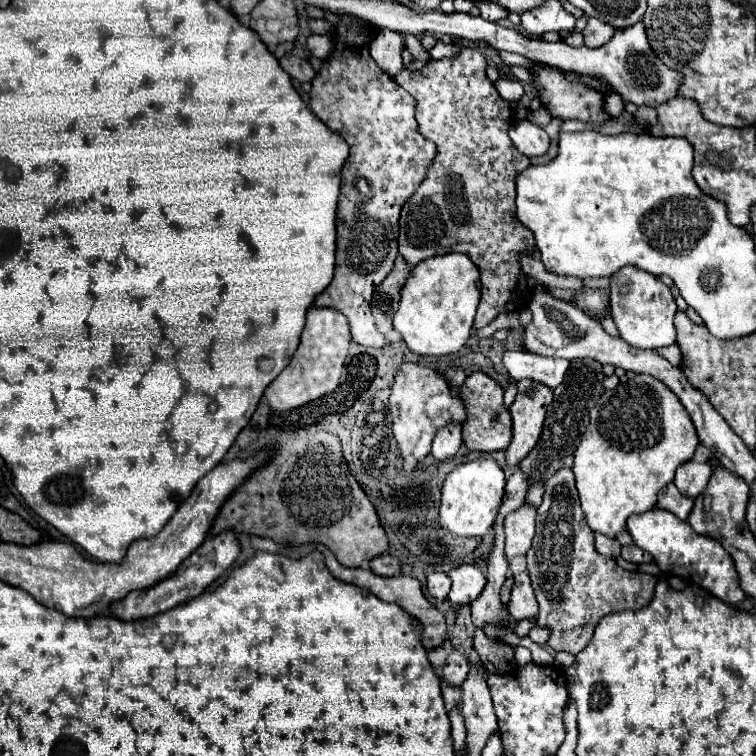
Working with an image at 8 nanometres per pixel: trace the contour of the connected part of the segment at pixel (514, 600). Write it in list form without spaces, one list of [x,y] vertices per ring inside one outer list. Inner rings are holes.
[[[526,572],[514,576],[514,588],[508,602],[508,612],[516,622],[534,620],[538,616],[538,602],[534,598],[534,590]]]

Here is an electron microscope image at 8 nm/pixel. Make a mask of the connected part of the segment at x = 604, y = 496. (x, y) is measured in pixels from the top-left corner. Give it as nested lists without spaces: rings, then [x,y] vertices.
[[[634,376],[626,384],[618,384],[618,388],[606,390],[602,400],[598,400],[590,410],[590,424],[574,452],[572,466],[588,526],[594,532],[602,532],[614,538],[626,528],[628,516],[652,510],[656,506],[656,494],[674,480],[674,472],[680,464],[694,458],[698,444],[700,440],[688,412],[664,382],[652,376]]]

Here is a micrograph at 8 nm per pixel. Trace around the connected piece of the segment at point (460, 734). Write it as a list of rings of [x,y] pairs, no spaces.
[[[456,706],[454,712],[450,712],[450,722],[452,722],[453,747],[456,754],[460,754],[464,750],[464,742],[466,742],[466,726],[464,726],[464,718],[460,714],[460,706]]]

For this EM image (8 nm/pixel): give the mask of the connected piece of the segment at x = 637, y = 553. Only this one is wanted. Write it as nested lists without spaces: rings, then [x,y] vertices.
[[[634,544],[622,548],[622,558],[628,560],[628,562],[636,562],[636,564],[640,564],[640,562],[652,562],[652,556],[648,556],[648,552],[640,550],[640,548],[634,546]]]

